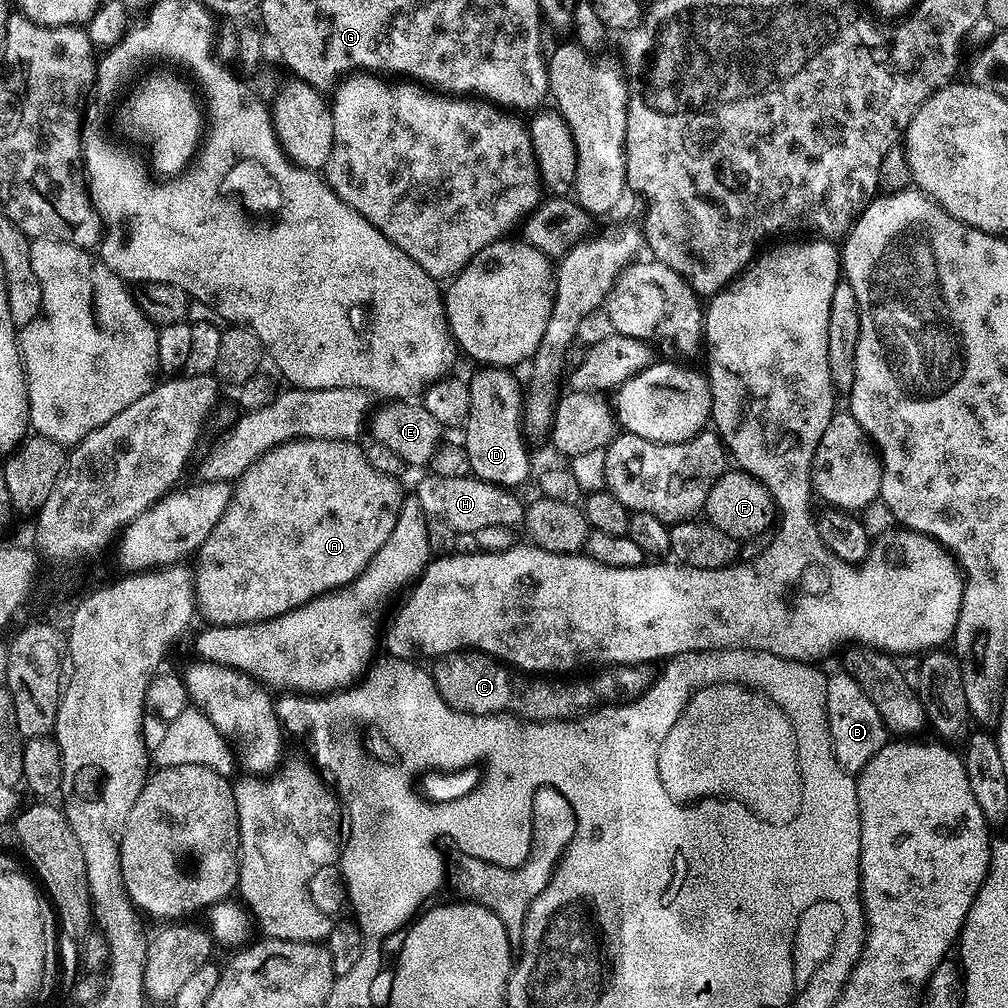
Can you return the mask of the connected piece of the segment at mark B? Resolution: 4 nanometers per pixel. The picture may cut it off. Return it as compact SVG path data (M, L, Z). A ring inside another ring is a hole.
M843 670L831 673L828 676L826 688L826 702L828 729L831 734L832 749L839 765L847 772L858 774L866 762L885 747L890 738L890 733L882 722L881 715L875 709L866 692L858 682Z

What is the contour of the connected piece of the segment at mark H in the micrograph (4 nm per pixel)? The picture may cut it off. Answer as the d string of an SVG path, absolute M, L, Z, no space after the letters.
M436 473L419 480L414 495L425 515L442 521L460 533L476 533L483 527L510 525L517 527L523 523L525 503L520 502L517 493L497 484L486 483L471 475L454 478Z

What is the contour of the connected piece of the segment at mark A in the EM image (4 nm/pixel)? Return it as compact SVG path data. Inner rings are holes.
M297 438L285 444L278 444L263 452L242 475L235 481L231 489L231 500L226 506L220 521L210 530L210 534L195 553L196 570L192 577L194 597L199 615L208 619L212 626L229 628L235 624L259 624L261 620L273 620L275 616L286 614L295 608L323 596L326 592L335 592L338 588L356 579L360 571L367 566L370 558L382 550L386 538L390 538L390 530L394 530L394 522L398 522L400 507L404 505L405 489L400 489L401 481L394 476L387 476L374 470L366 458L364 448L351 440L318 440Z

